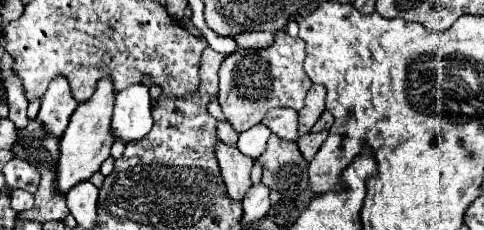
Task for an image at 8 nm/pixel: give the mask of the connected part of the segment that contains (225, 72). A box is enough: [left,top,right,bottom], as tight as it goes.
[218,32,312,132]

